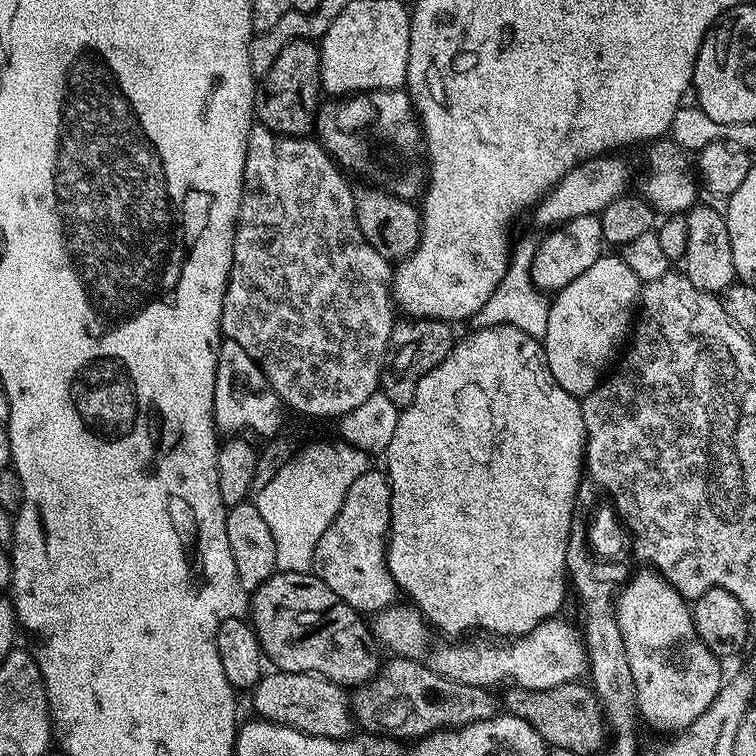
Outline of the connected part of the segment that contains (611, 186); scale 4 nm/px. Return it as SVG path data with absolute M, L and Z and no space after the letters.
M612 154L593 156L584 163L573 166L536 205L534 215L537 222L559 226L574 218L599 214L606 206L610 206L610 202L625 195L629 191L628 164L624 160L615 160L614 157Z

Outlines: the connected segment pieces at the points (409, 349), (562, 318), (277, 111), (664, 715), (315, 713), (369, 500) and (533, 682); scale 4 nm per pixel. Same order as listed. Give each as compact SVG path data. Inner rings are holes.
M404 318L401 321L401 324L399 321L392 325L392 344L395 348L385 359L379 391L384 392L396 408L403 410L410 406L410 402L414 402L418 382L422 382L422 378L426 378L426 374L430 374L430 370L434 370L434 366L441 364L450 354L454 335L453 325L446 320Z
M605 254L590 270L578 274L574 282L555 293L548 305L550 322L546 322L542 343L550 374L554 374L554 382L558 382L562 390L583 398L600 385L629 339L641 291L641 280L626 266L624 259Z
M295 40L282 46L282 54L278 54L274 66L259 77L255 119L271 132L307 137L315 129L316 113L321 103L319 47L310 40Z
M640 570L619 589L615 599L618 626L625 640L626 654L630 658L630 674L636 687L636 706L639 715L652 728L661 728L670 734L679 733L691 726L714 702L722 687L720 680L721 657L708 649L698 638L689 601L678 589L655 570Z
M269 671L251 689L250 696L252 708L256 711L253 713L271 724L293 728L308 736L328 736L332 740L343 740L353 735L354 717L349 693L317 672Z
M368 471L349 488L340 513L322 534L311 571L342 602L361 614L375 614L397 603L398 587L388 569L388 527L392 521L392 491L383 471Z
M553 618L543 620L524 636L513 638L483 637L472 642L450 642L426 660L430 670L450 678L454 682L466 682L470 686L488 688L492 684L504 684L530 690L550 690L554 686L574 684L589 671L588 649L583 635L576 629Z

